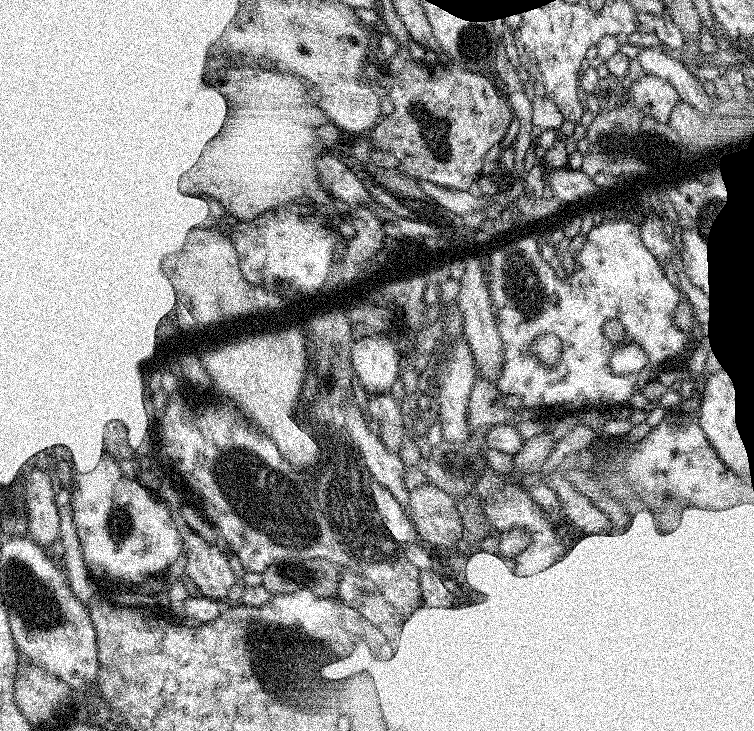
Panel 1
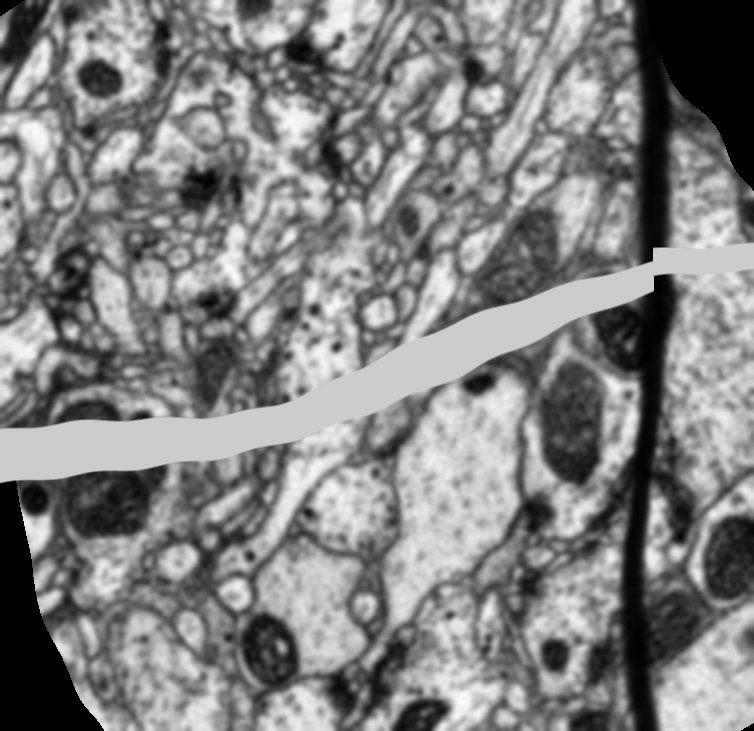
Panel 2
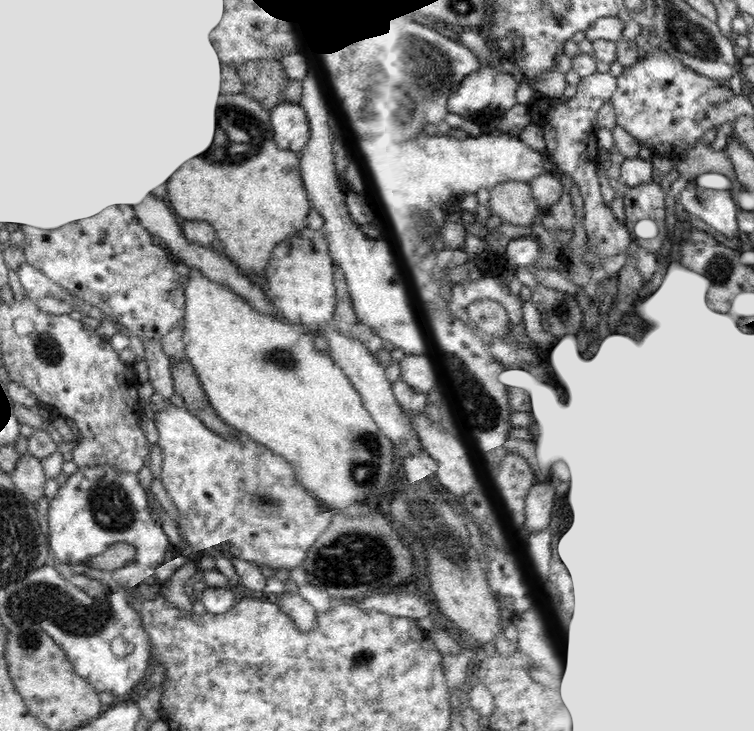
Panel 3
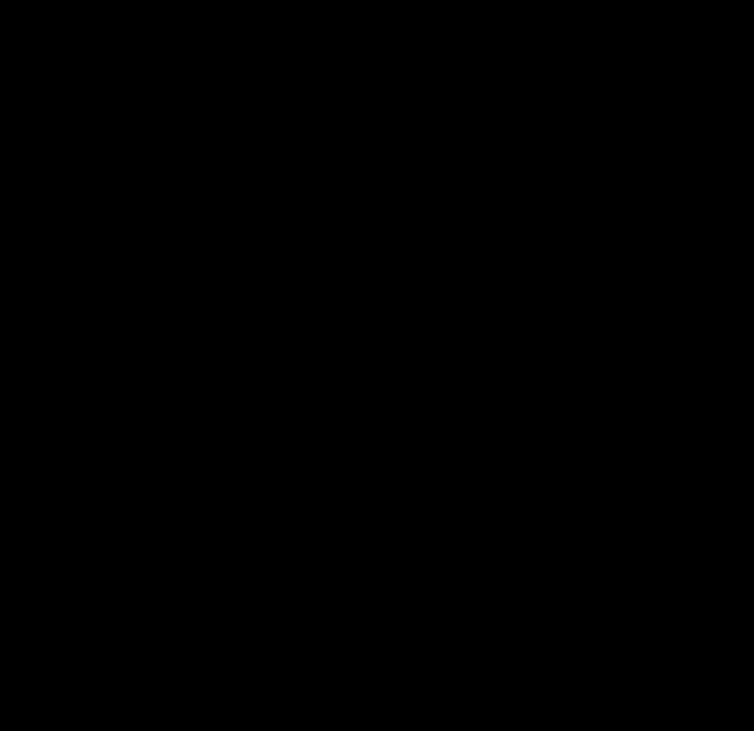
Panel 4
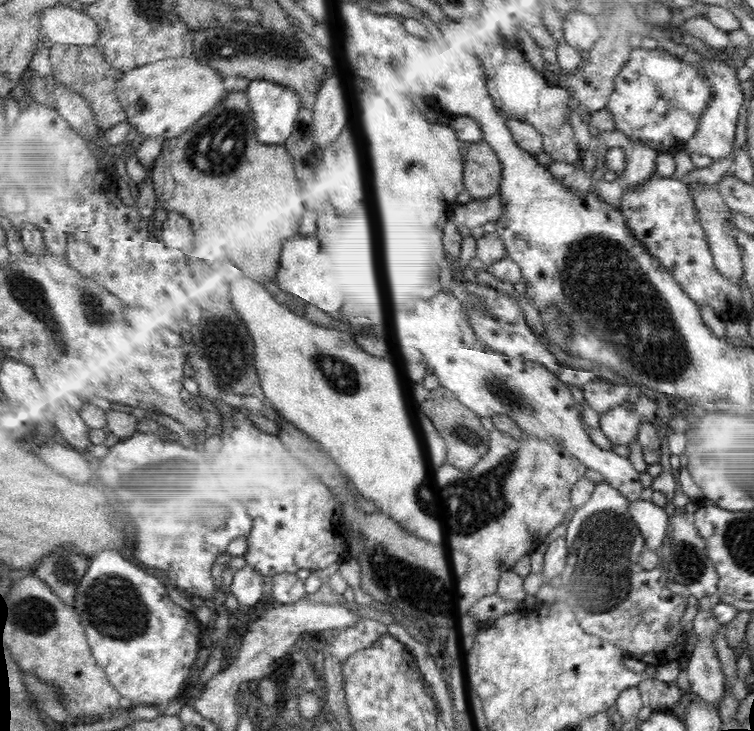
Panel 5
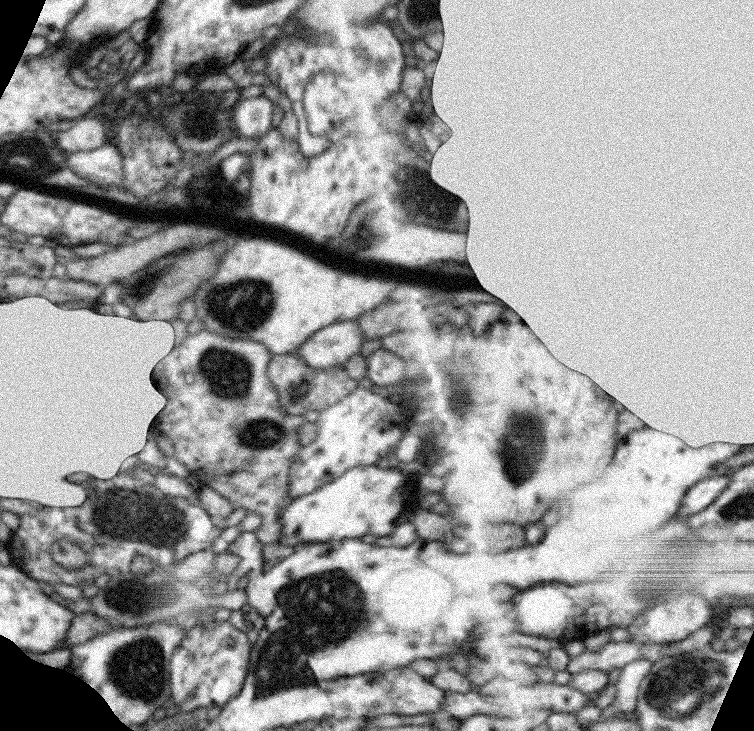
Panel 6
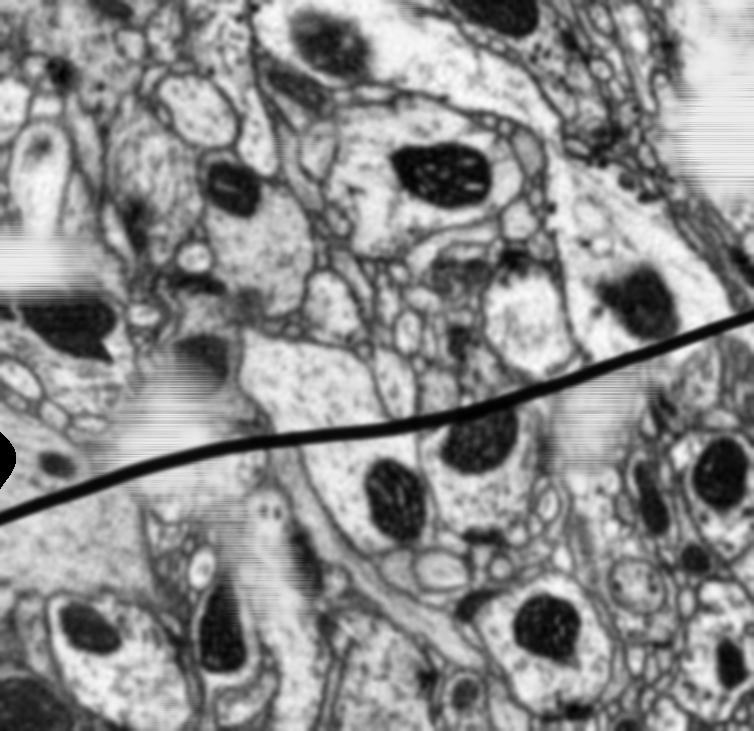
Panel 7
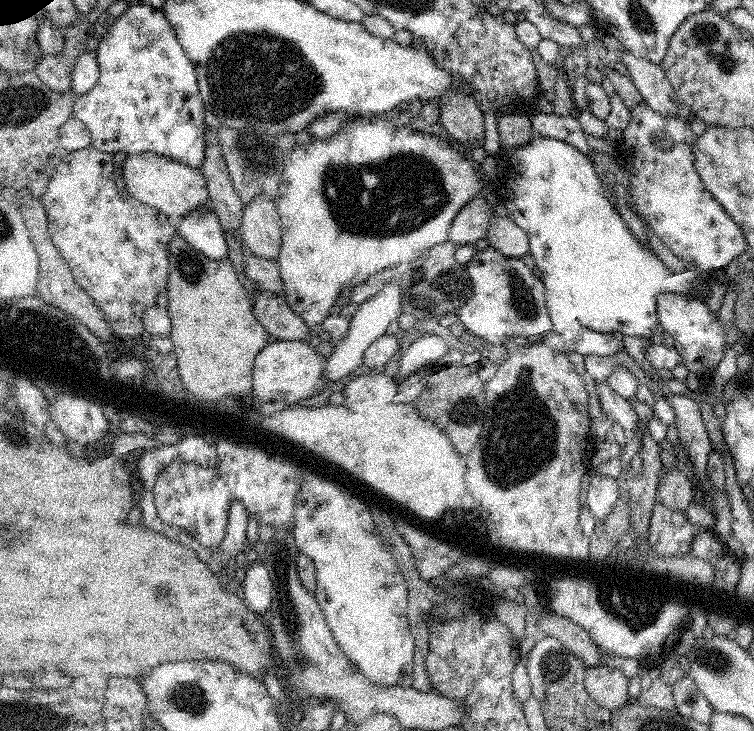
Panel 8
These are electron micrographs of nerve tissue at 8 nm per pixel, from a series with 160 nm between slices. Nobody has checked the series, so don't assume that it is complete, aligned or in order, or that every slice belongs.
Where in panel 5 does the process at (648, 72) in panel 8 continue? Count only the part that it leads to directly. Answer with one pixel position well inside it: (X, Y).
(742, 198)

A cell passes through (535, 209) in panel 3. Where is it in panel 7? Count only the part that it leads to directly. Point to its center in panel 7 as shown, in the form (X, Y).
(530, 152)

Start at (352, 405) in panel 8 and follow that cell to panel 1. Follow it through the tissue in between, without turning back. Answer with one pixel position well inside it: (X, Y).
(395, 524)

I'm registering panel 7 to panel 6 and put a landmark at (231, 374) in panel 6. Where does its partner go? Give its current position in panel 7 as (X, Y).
(447, 470)

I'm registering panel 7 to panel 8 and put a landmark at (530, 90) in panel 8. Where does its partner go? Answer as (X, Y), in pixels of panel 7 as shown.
(595, 122)

